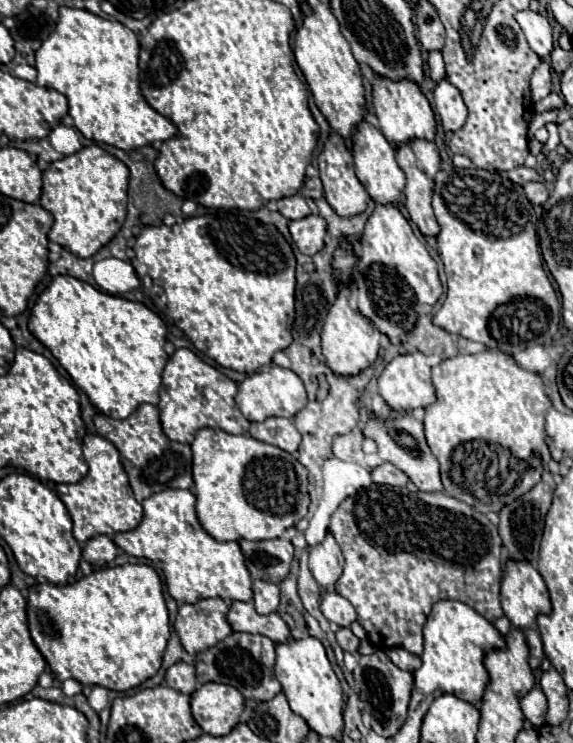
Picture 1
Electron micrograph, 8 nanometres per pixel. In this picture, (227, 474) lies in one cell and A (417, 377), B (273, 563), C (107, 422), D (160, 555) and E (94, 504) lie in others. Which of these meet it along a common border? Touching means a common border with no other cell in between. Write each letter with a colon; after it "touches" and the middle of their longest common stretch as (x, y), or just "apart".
A: apart
B: touches (258, 540)
C: touches (191, 466)
D: touches (201, 524)
E: apart

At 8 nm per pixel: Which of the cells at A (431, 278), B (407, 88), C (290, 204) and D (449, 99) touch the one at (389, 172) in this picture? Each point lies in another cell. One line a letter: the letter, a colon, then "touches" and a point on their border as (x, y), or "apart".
A: touches (387, 202)
B: touches (383, 135)
C: apart
D: apart

